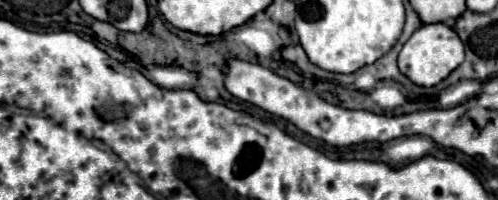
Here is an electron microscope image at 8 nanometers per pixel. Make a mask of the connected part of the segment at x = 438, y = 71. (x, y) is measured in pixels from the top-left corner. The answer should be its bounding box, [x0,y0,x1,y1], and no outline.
[398,24,464,86]

